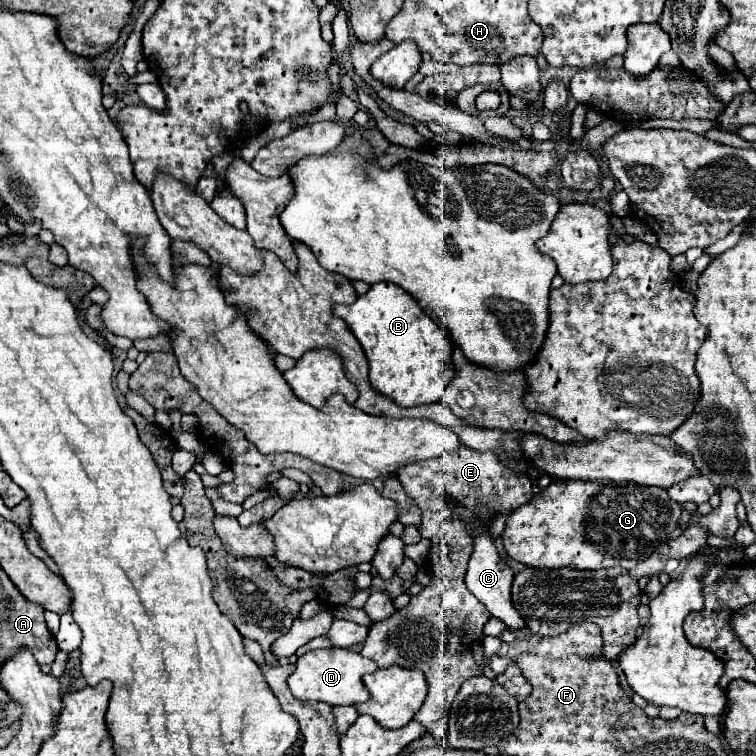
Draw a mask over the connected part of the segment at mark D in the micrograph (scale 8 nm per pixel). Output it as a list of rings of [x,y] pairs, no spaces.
[[[344,648],[312,650],[298,658],[296,670],[288,678],[288,686],[290,692],[300,700],[318,700],[318,702],[328,702],[330,706],[356,706],[370,698],[370,692],[366,690],[362,676],[376,670],[378,666],[374,660],[368,660]]]

